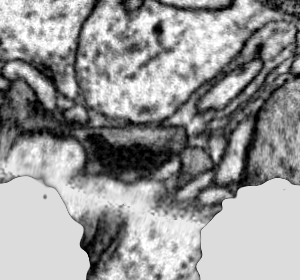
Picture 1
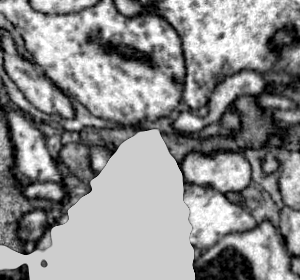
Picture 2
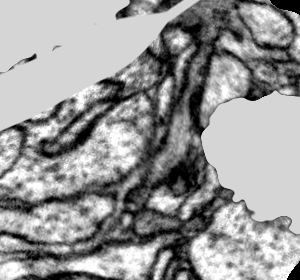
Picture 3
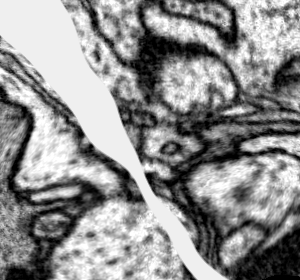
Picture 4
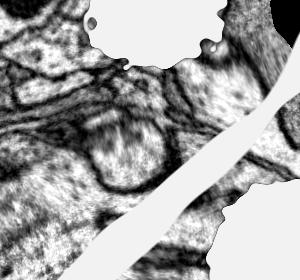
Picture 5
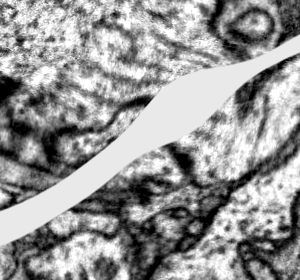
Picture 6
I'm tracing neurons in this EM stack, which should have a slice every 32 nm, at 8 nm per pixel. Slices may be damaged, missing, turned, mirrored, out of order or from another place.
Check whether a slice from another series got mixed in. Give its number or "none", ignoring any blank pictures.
none

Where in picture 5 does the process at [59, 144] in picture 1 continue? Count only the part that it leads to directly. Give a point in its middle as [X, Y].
[32, 91]

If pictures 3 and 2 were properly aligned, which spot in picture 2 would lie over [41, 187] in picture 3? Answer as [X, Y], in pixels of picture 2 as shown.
[48, 54]

